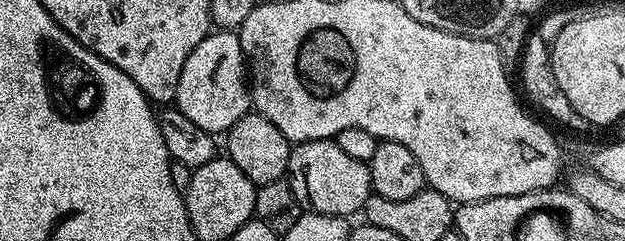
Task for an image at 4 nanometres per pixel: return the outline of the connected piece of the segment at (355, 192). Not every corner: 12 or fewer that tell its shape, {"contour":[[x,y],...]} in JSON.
{"contour":[[335,140],[298,142],[287,181],[308,213],[345,218],[373,193]]}

